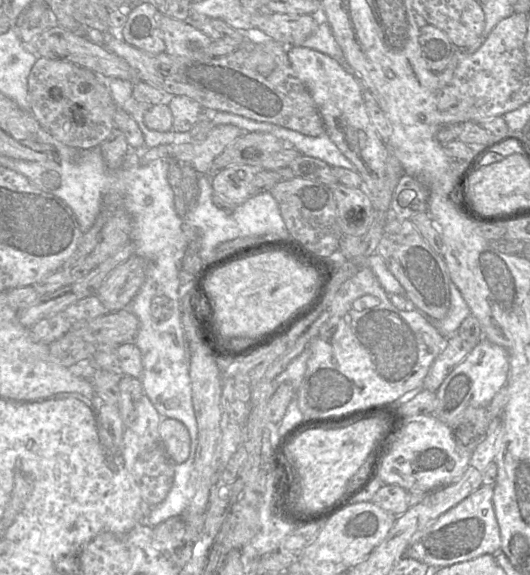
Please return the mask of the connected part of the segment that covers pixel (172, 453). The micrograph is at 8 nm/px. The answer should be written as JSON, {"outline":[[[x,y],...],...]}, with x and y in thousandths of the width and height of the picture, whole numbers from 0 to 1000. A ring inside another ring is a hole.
{"outline":[[[306,727],[300,757],[311,786],[328,809],[342,807],[355,798],[360,763],[353,743],[342,732]]]}

